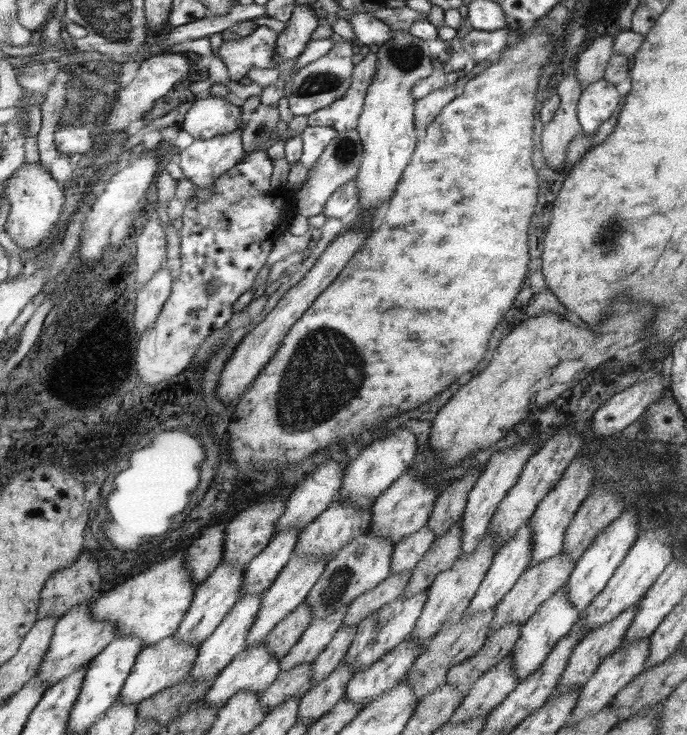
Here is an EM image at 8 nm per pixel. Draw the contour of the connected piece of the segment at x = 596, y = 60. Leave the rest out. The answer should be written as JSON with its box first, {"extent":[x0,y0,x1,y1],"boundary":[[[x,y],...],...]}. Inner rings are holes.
{"extent":[575,37,614,90],"boundary":[[[596,37],[587,50],[578,54],[578,62],[575,65],[576,77],[582,90],[604,77],[606,66],[613,55],[614,37]]]}

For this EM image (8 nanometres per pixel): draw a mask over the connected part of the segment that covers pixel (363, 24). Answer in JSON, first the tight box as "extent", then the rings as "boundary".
{"extent":[346,12,392,47],"boundary":[[[368,12],[352,13],[346,20],[351,24],[355,33],[355,43],[361,46],[376,45],[382,47],[392,37],[391,29],[382,20],[368,15]]]}

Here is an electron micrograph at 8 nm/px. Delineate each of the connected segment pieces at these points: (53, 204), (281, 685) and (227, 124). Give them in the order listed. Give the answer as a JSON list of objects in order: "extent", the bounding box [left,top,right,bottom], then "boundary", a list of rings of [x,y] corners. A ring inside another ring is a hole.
[{"extent":[3,162,64,255],"boundary":[[[38,162],[23,164],[21,170],[15,172],[13,178],[5,182],[3,195],[11,204],[10,216],[3,227],[21,248],[23,255],[26,255],[28,250],[38,246],[50,236],[56,220],[60,218],[60,208],[64,206],[64,192],[58,186],[58,182],[50,178],[50,174],[44,169],[42,163]]]},{"extent":[261,662,313,715],"boundary":[[[303,662],[293,670],[284,670],[276,680],[261,692],[261,707],[268,715],[271,710],[286,702],[289,698],[300,698],[313,687],[311,666],[313,662]]]},{"extent":[180,93,241,140],"boundary":[[[207,93],[193,101],[180,128],[195,140],[208,140],[230,134],[241,125],[241,107]]]}]

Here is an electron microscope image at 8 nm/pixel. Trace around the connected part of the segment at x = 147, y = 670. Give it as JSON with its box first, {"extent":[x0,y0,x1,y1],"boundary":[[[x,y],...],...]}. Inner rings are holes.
{"extent":[116,634,200,703],"boundary":[[[174,634],[168,637],[168,639],[160,641],[160,643],[149,646],[148,648],[142,648],[138,653],[137,662],[134,663],[116,703],[141,703],[142,700],[150,699],[151,696],[158,695],[176,683],[180,683],[190,675],[189,670],[193,667],[199,653],[198,647],[200,645],[188,645],[180,641],[180,639],[176,639],[176,634]]]}

